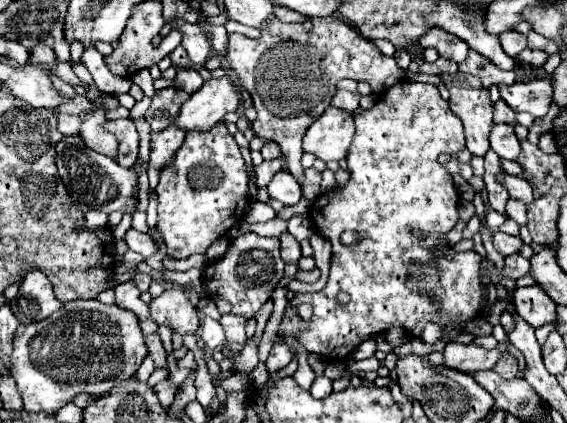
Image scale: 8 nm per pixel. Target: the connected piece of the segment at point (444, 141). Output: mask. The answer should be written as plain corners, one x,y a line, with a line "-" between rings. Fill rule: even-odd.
400,81
396,83
396,87
390,87
372,109
356,109
354,111
354,121
356,121
356,135
352,141
352,147
346,155
348,161
348,169
350,169
350,179
342,189
336,189
332,193
320,195
318,203
312,209
312,221
316,225
316,231
326,237
332,243
332,267
330,267
330,277
328,283
322,291
314,291
314,293
306,293
304,295
304,303
310,303
314,313
310,319
310,325
280,325
280,335
290,335
296,337
310,353
318,353
324,357
332,357
338,353
338,359
348,357
362,341
366,341
370,335
378,333
378,331
388,331
392,327
402,327
404,331
408,331
412,337
420,337
422,329
426,323
464,323
474,319
476,315
480,315
482,311
482,285
480,285
480,255
476,251
464,251
464,253
456,253
454,249
450,249
448,241
446,241
446,233
456,225
458,221
458,191
454,187
452,175
450,171
438,161
440,153
460,153
464,149
464,131
462,131
462,123
460,119
450,111
448,101
444,101
438,93
438,89
434,85
428,83
416,83
416,81
-
346,231
358,231
362,233
362,241
356,247
344,247
340,243
340,235
-
338,293
348,293
350,301
346,305
338,303
336,295

